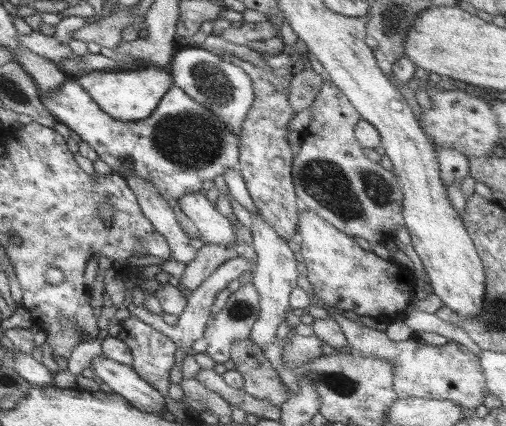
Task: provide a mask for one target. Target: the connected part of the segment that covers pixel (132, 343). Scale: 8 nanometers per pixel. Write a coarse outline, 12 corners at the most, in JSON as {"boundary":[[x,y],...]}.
{"boundary":[[128,325],[130,367],[168,395],[176,345],[148,325]]}

